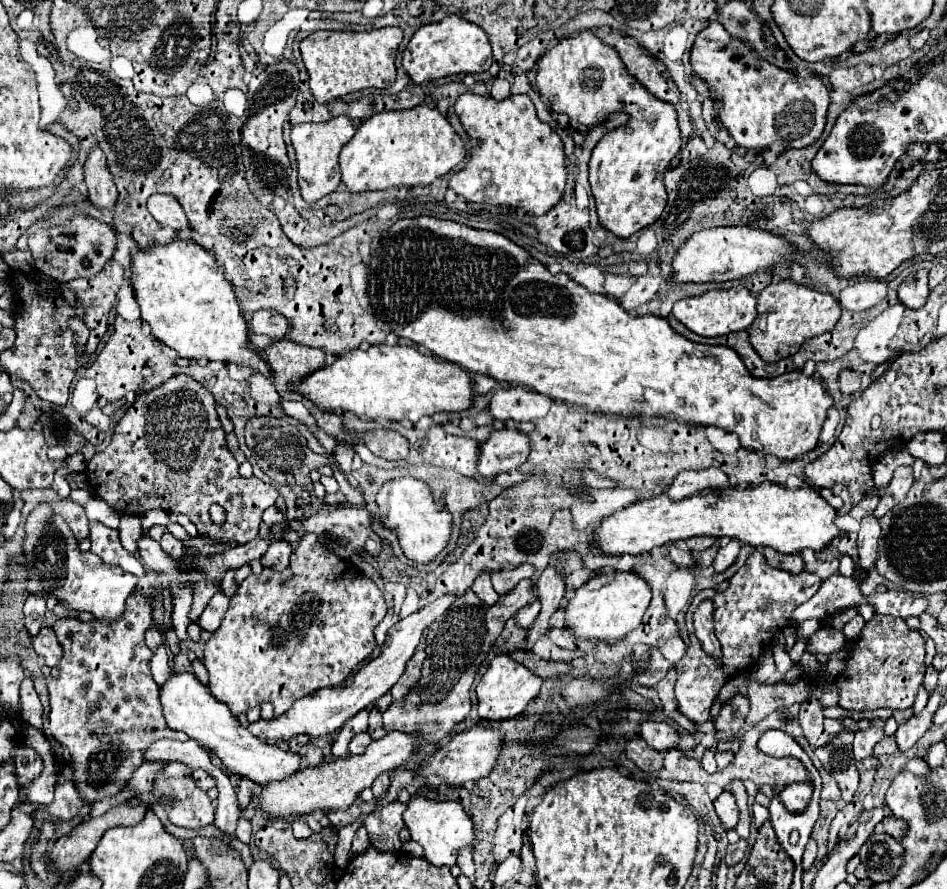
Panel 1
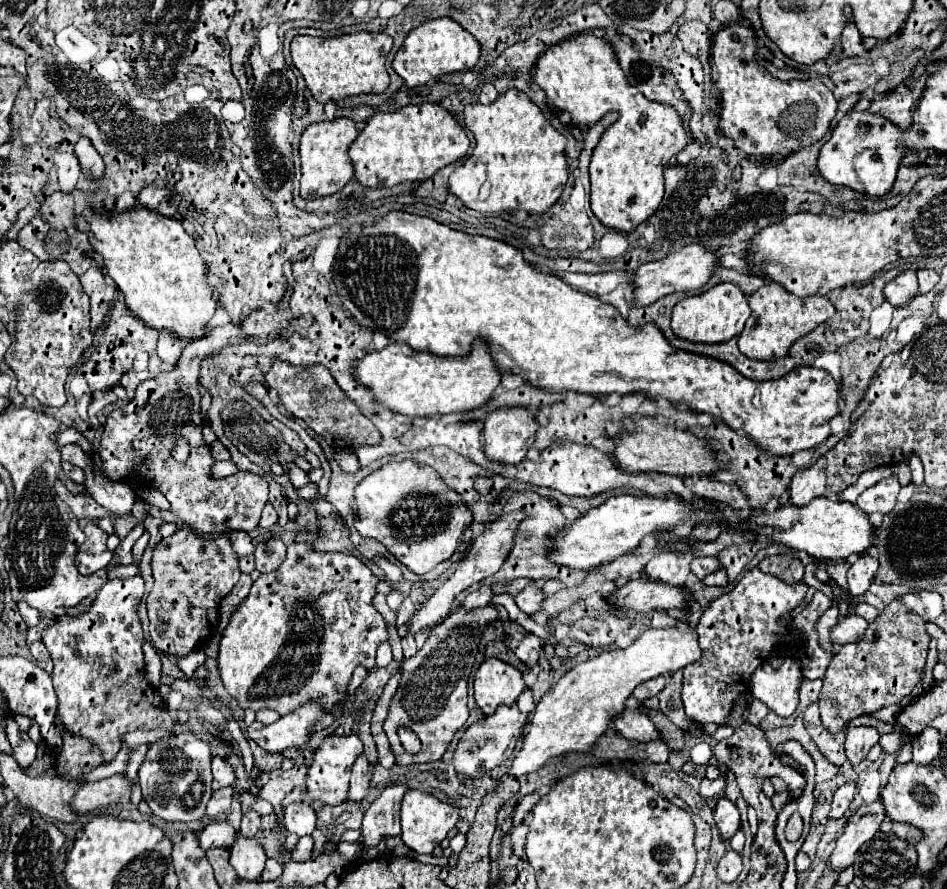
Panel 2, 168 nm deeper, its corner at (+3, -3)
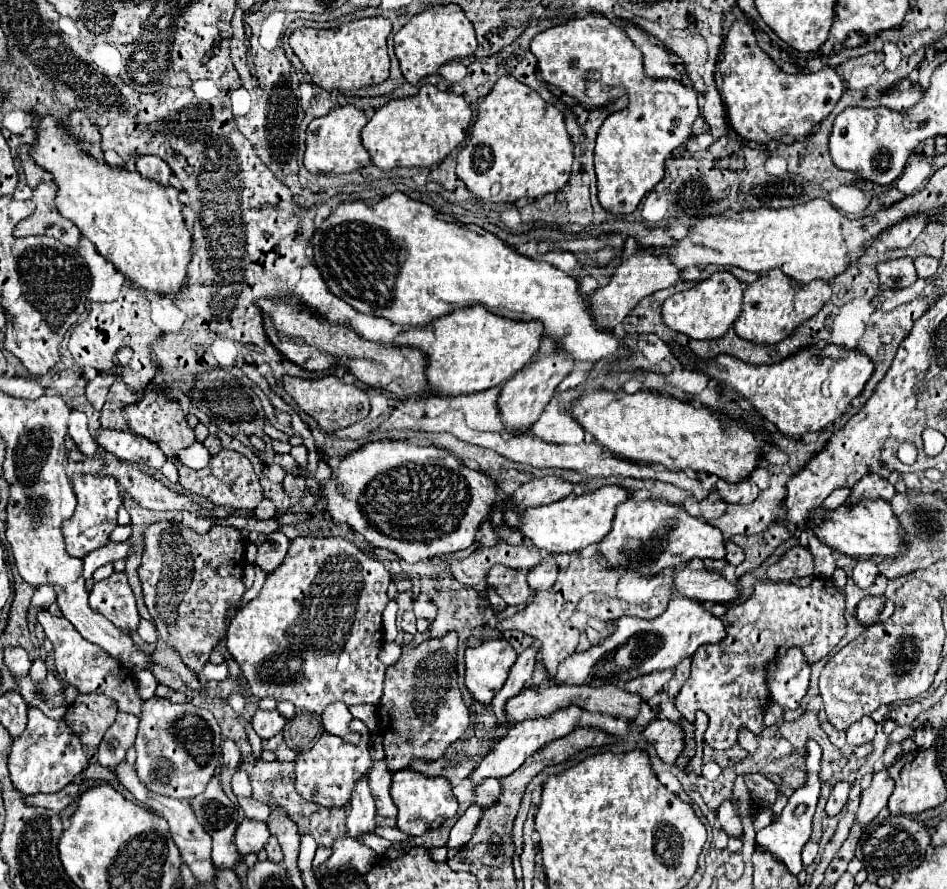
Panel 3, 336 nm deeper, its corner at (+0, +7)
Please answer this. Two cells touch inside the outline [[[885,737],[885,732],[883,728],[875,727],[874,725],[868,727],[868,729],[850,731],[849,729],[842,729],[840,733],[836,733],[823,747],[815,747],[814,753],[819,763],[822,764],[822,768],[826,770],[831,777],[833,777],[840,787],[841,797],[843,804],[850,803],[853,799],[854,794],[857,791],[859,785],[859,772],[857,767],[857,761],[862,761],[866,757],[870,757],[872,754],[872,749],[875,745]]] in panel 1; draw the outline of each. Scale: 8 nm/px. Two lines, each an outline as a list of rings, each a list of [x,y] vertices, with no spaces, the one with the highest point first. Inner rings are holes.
[[[874,725],[868,727],[868,729],[857,730],[853,739],[854,758],[859,762],[873,755],[872,749],[884,737],[884,729]]]
[[[842,729],[823,747],[815,747],[814,753],[822,768],[833,777],[840,787],[843,804],[850,803],[859,785],[857,759],[853,754],[854,731]]]

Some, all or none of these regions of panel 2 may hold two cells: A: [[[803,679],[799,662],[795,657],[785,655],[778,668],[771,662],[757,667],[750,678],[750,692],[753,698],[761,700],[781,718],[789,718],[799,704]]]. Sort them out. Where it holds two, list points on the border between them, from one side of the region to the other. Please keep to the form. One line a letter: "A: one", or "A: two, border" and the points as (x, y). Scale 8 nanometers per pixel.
A: one

